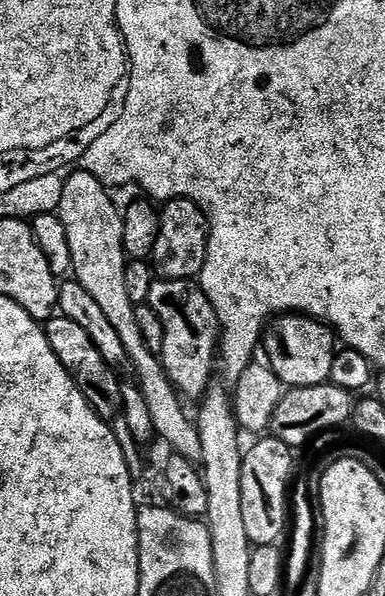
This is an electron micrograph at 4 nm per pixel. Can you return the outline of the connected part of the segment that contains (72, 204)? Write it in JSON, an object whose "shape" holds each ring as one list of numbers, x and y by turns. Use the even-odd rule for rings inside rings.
{"shape":[[88,171,74,172,64,187,64,193,61,195,58,217,60,217,66,231,72,265,76,273,74,274,75,280,104,309,104,314,110,319,114,329,121,337,124,348,128,346,128,343,132,343,132,345,136,345,136,343,146,345,143,334,140,333,137,306,130,288,130,261,126,253,123,212,120,207,118,209,109,191,111,190,99,176]]}

